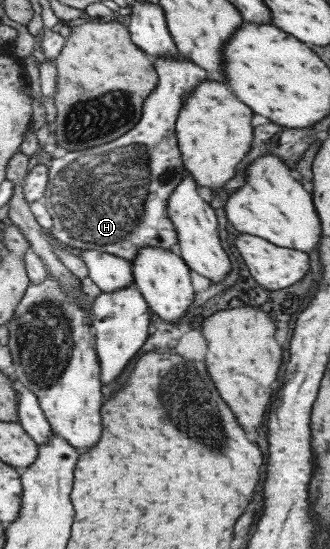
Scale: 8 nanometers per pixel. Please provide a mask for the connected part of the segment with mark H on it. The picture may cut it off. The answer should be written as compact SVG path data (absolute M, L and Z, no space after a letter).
M161 56L153 59L157 74L155 87L143 100L143 109L137 123L113 141L70 152L51 158L47 162L47 186L41 203L51 216L49 235L62 246L81 250L97 250L122 257L129 265L139 248L155 247L177 253L177 233L169 221L167 197L183 181L184 165L176 144L174 123L182 99L207 73L187 58Z

